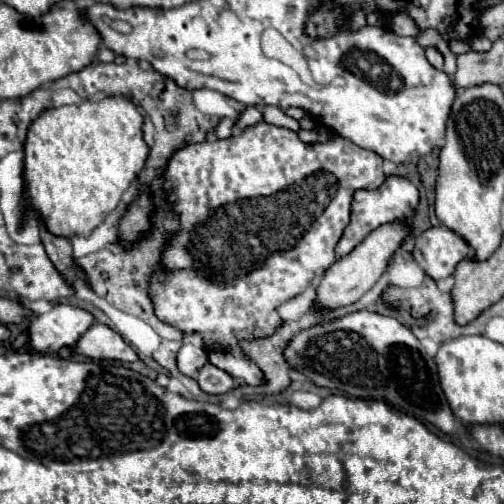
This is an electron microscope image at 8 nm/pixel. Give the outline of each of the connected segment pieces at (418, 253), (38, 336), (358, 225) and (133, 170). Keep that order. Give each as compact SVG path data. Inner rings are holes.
M431 227L415 239L413 259L427 277L447 279L459 261L471 253L469 245L447 227Z
M53 305L49 313L37 315L29 323L29 345L35 353L55 353L73 345L93 323L93 315L83 309L71 305Z
M387 177L385 183L379 189L357 191L353 195L353 203L351 203L351 223L345 229L341 241L337 243L335 253L339 257L345 257L347 253L351 253L351 249L355 249L377 227L381 227L385 223L395 223L395 221L411 219L415 215L415 207L417 205L419 205L417 187L409 179L405 179L405 177Z
M103 97L101 101L83 101L81 105L47 109L29 125L23 145L23 195L27 209L35 213L47 231L61 237L87 237L117 207L121 195L131 185L133 177L139 175L149 155L149 147L145 145L141 133L141 123L143 115L131 101L121 97Z

